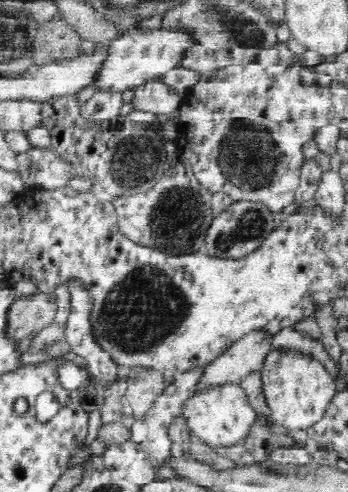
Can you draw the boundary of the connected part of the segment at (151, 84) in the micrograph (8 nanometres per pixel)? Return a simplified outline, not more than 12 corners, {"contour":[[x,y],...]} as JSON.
{"contour":[[163,78],[134,88],[134,108],[171,114],[183,100]]}

